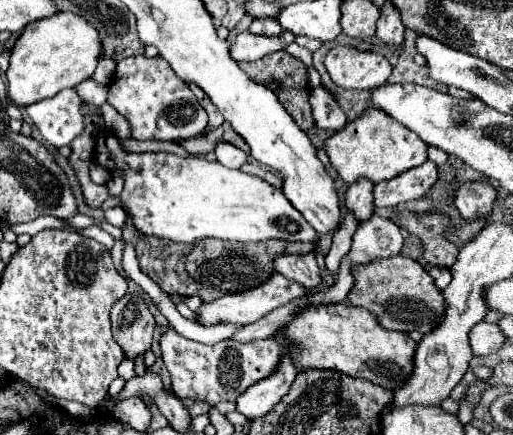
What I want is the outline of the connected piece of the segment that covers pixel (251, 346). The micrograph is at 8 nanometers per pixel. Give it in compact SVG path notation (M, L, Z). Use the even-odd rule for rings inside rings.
M171 326L165 328L159 344L163 362L171 374L171 388L177 398L191 398L195 402L207 402L209 406L217 406L219 402L235 402L237 396L243 394L251 384L269 376L279 362L279 346L273 344L271 338L235 344L229 348L227 342L233 340L221 340L213 346L205 346L183 338Z

